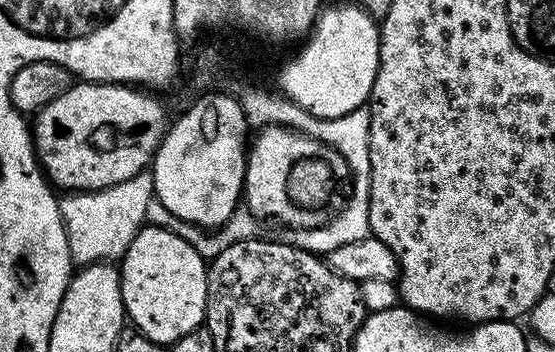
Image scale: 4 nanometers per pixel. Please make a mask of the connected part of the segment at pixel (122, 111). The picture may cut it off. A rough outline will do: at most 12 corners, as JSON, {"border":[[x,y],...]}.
{"border":[[81,80],[32,119],[37,161],[65,192],[142,173],[164,104]]}

